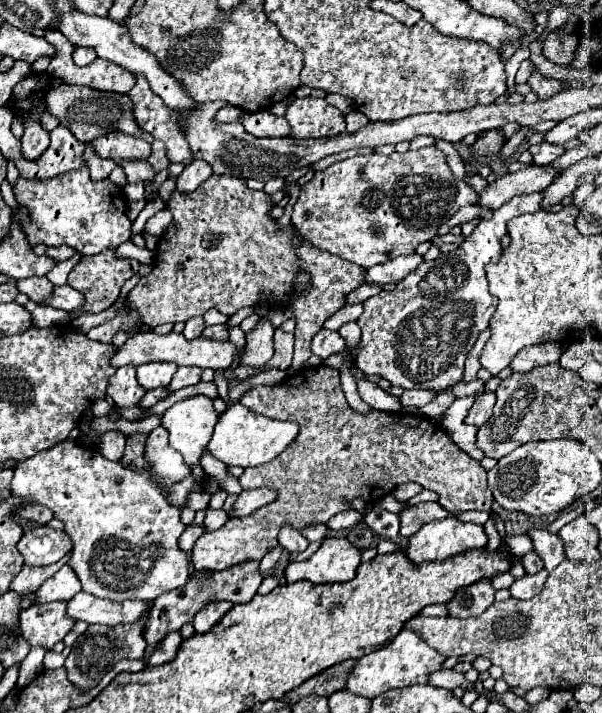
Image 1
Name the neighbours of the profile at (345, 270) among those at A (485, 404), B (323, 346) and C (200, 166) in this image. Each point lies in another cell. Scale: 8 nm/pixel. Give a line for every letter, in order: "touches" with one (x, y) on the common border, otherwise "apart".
A: apart
B: touches (312, 338)
C: touches (196, 188)

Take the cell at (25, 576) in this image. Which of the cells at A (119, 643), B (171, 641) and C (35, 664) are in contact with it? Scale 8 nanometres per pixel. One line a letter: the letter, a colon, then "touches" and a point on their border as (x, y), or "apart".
A: apart
B: apart
C: apart

